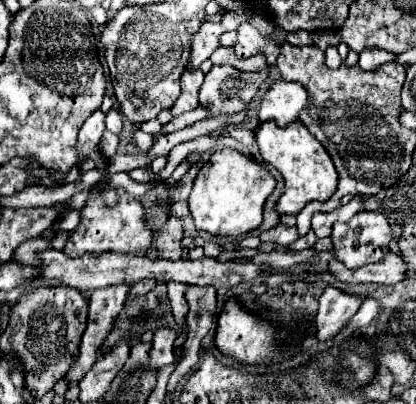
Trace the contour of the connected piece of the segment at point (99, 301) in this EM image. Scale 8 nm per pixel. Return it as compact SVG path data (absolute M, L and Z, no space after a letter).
M116 284L110 288L94 290L90 294L90 314L88 314L88 328L82 334L80 340L80 354L74 364L74 368L68 372L68 380L80 380L84 372L96 362L98 358L98 348L110 334L114 320L118 312L122 310L126 298L128 298L130 284Z

